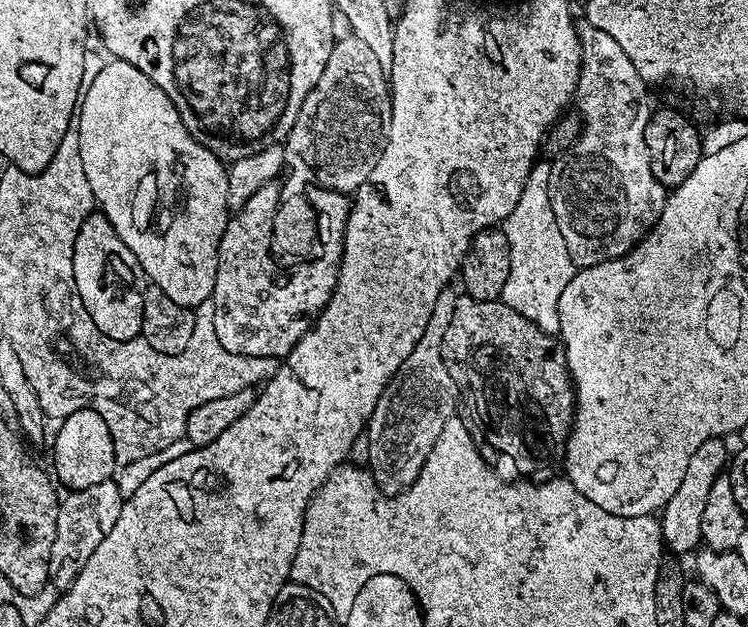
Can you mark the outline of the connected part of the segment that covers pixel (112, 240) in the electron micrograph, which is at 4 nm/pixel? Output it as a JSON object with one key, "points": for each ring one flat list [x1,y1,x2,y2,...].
{"points":[[89,214,78,230,74,246,77,280,88,307,100,324,98,330,106,338,135,340,143,326,143,294,146,277,136,255,118,238,114,226,103,214]]}

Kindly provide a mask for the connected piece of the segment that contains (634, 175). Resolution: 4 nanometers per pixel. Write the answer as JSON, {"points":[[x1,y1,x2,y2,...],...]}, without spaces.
{"points":[[599,30,584,32,584,36,592,36,592,40,580,43,581,65,608,64,608,72,584,70,576,79,574,108,582,121,580,137,574,146,570,146,570,150,551,161,548,183,550,206,554,210,558,230,562,230,562,238,566,238,566,250,570,250,570,258,577,269,598,266,607,260,625,256,651,232,662,214,666,199,664,185,658,182,658,178,654,178,648,140,644,136,646,122,653,113,653,109,648,108,649,85,644,83,638,70,634,70,634,62,626,58,622,46,618,46,610,34]]}

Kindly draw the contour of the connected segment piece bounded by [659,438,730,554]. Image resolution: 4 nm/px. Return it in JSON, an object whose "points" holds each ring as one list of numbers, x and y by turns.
{"points":[[720,438,702,442,702,446,698,446,698,450,694,450,694,454,690,454,690,462,686,466,686,474,682,474,682,482,678,486,678,490,674,490,674,498,670,498,670,502,664,504,662,515,659,517,660,532,664,535,664,542,669,553,680,554,676,552,689,552,689,554,692,554,701,547,702,510,706,510,706,498,710,494,710,486,714,486,714,482,725,471,726,465,730,460,730,449,728,450,724,444,727,443]]}

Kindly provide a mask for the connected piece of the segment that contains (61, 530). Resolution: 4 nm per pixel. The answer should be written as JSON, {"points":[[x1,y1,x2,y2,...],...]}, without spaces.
{"points":[[115,479,98,482,98,486,86,486,67,493,60,502,58,510,58,530,54,534,54,546,50,550,50,566,48,578,57,590,71,588,74,578,90,562,90,554,98,550,98,542,114,530,114,522,118,522,118,514,122,510,125,499,119,493]]}

